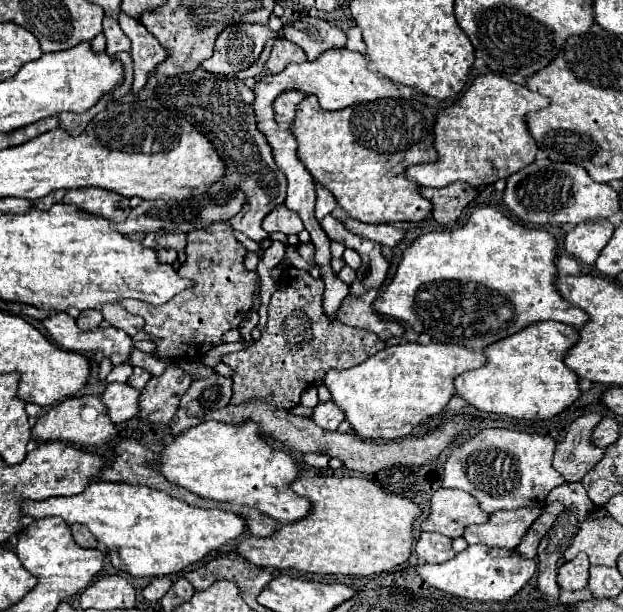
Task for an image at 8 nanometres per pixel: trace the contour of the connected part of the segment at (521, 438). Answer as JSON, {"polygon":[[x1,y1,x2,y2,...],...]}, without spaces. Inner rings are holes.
{"polygon":[[482,429,480,433,464,441,460,447,456,447,452,455,448,457,444,467,444,487,468,491,480,501,480,507,486,513,510,511,520,507,544,507,546,495,554,487,566,483,564,477,552,467,554,447,556,447,556,441,548,435,522,433,522,431,510,431,510,429]]}

